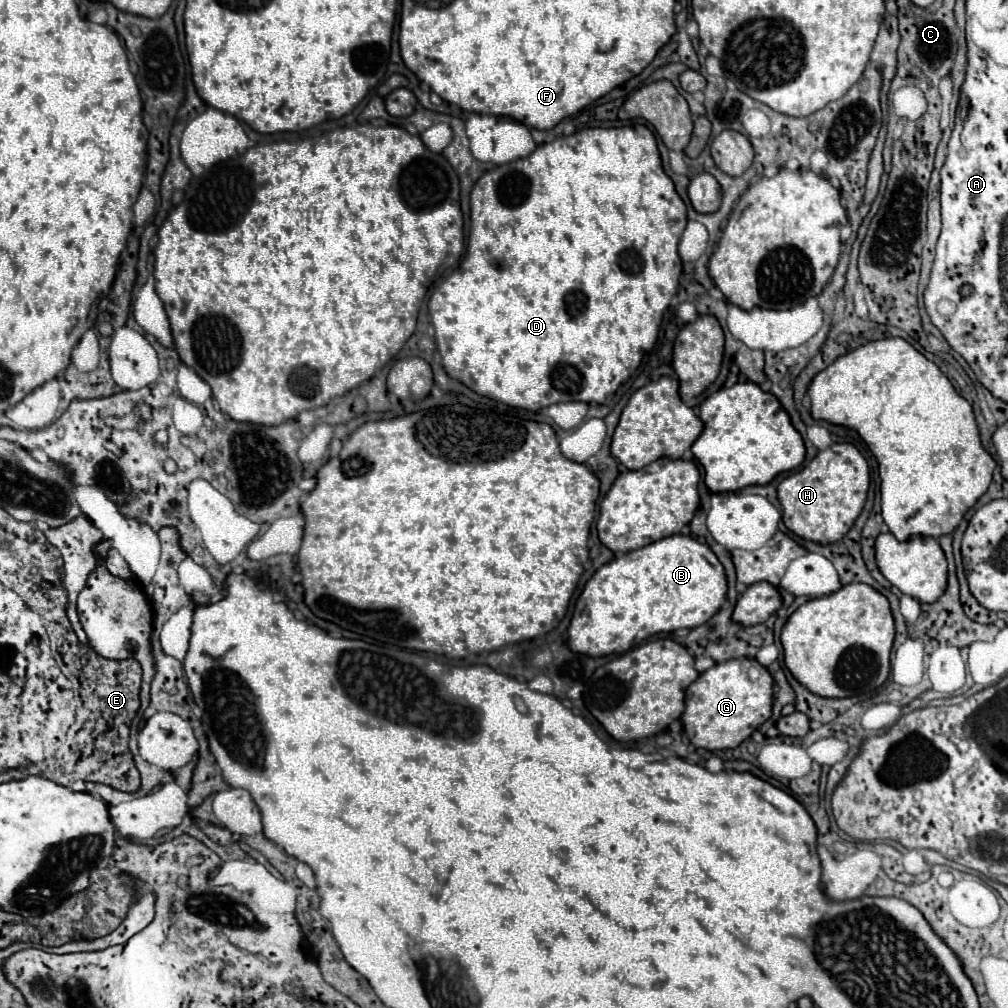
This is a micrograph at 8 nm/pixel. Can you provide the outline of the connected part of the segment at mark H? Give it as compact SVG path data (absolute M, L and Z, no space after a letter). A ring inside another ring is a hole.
M832 444L820 450L816 458L786 476L778 486L778 500L782 506L784 526L804 538L818 544L832 544L846 536L850 522L854 524L864 508L870 486L870 472L864 456L852 444Z

